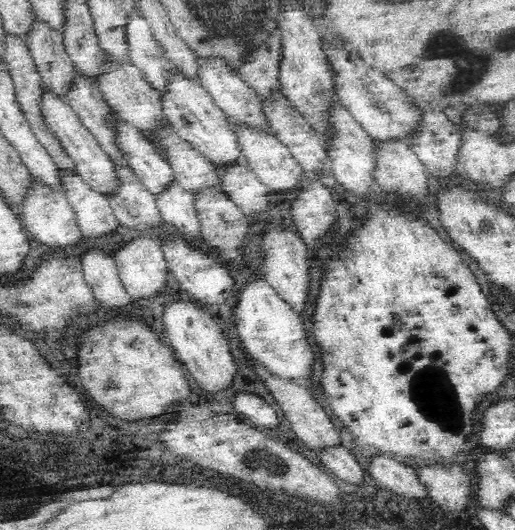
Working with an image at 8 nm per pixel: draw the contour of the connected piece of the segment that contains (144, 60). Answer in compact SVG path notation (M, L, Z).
M144 17L130 19L127 22L126 34L131 62L142 71L144 80L163 100L169 93L175 73L173 64L164 56L158 41L152 37L152 29Z

